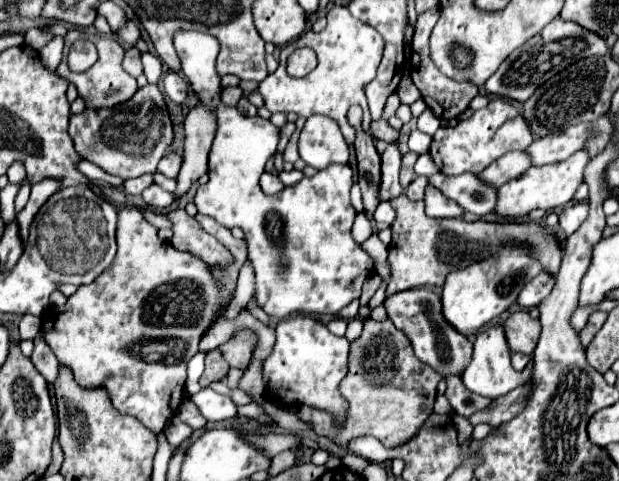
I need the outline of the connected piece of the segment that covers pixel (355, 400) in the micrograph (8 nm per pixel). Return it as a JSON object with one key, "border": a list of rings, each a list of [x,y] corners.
{"border":[[[364,319],[364,329],[360,333],[360,337],[356,341],[350,343],[350,357],[348,357],[348,373],[340,383],[340,391],[346,397],[346,401],[350,403],[350,411],[348,411],[348,419],[344,423],[342,429],[334,429],[332,421],[326,413],[312,409],[312,407],[292,407],[292,411],[298,413],[298,417],[302,417],[306,423],[312,425],[312,431],[318,437],[326,437],[330,441],[334,441],[336,445],[348,445],[348,441],[356,439],[356,437],[364,437],[364,435],[372,435],[376,437],[380,443],[384,443],[386,447],[396,447],[402,445],[404,441],[408,441],[410,437],[416,435],[416,431],[422,427],[422,423],[428,419],[428,415],[432,413],[434,407],[434,399],[436,399],[436,385],[440,383],[440,373],[436,373],[434,369],[428,369],[428,365],[424,365],[412,349],[412,343],[408,341],[408,337],[404,337],[404,333],[400,333],[400,329],[396,329],[392,325],[390,319],[386,321],[374,321],[374,319]]]}

